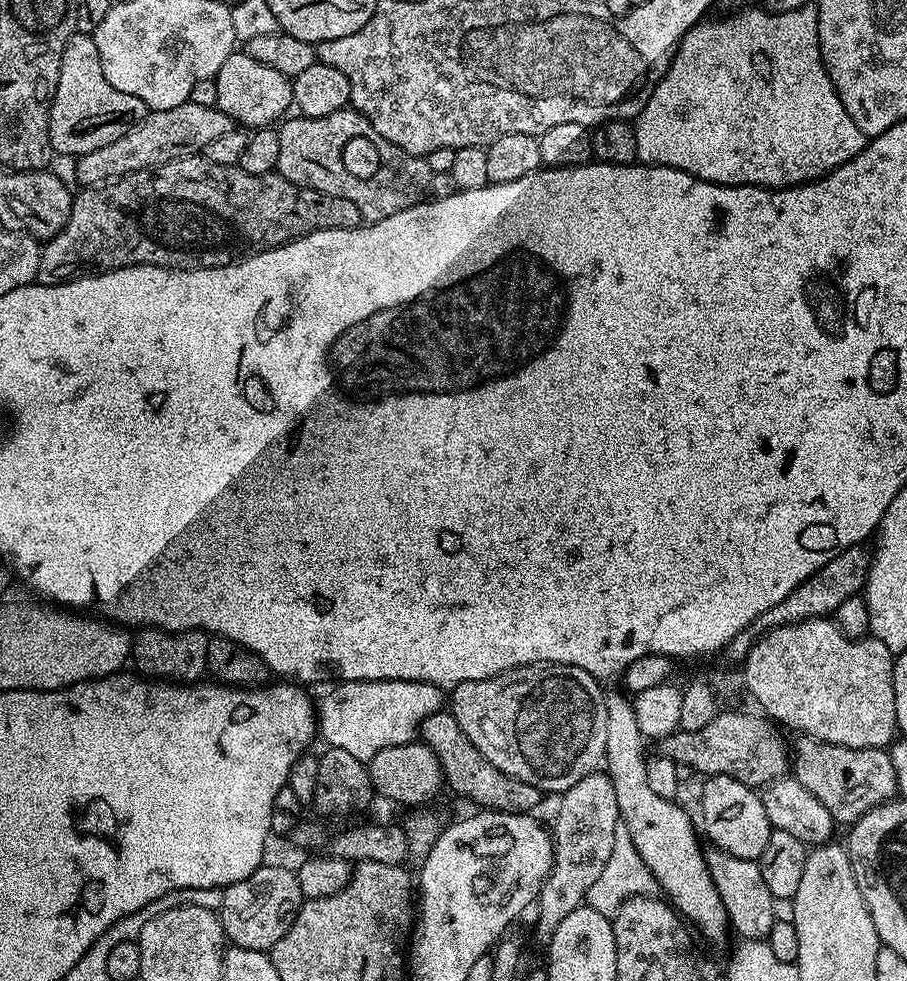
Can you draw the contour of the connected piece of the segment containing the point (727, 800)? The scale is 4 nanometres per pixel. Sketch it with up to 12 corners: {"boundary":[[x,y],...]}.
{"boundary":[[729,776],[703,783],[711,847],[759,861],[774,831],[763,795]]}

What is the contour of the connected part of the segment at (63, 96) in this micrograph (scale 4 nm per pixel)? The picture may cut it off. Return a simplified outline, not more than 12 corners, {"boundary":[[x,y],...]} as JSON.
{"boundary":[[73,32],[50,106],[53,153],[90,154],[150,109],[106,82]]}

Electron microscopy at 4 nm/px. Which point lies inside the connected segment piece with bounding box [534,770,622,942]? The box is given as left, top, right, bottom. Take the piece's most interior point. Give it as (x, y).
(583, 834)

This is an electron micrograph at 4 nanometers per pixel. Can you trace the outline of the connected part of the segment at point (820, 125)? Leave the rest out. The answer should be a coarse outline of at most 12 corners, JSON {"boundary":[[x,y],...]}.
{"boundary":[[815,7],[682,38],[637,161],[792,188],[866,137]]}

